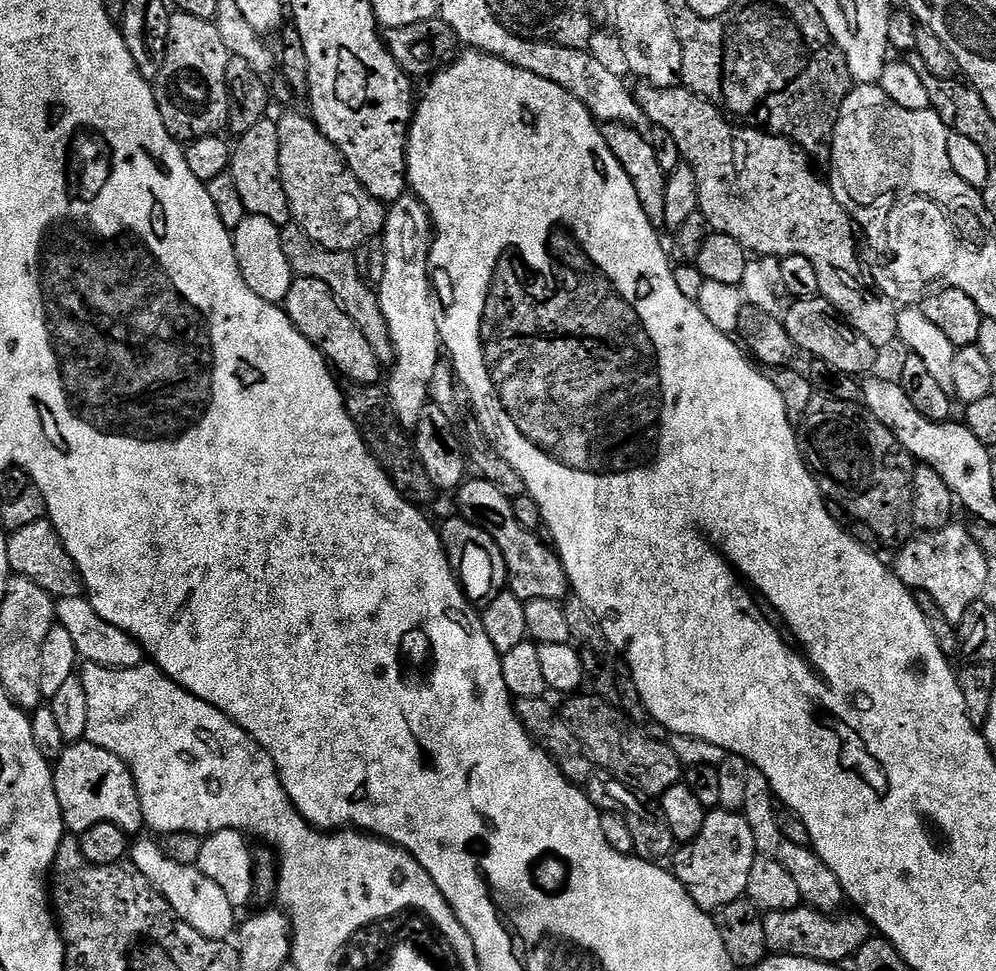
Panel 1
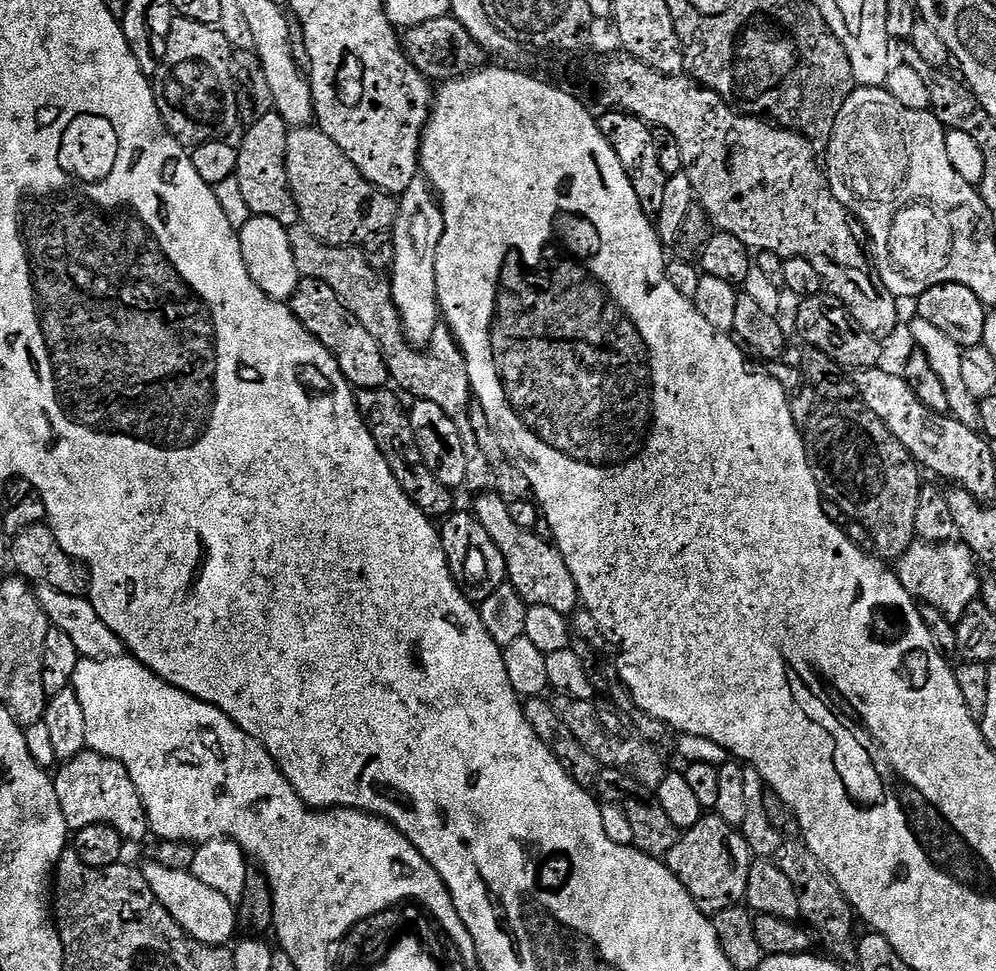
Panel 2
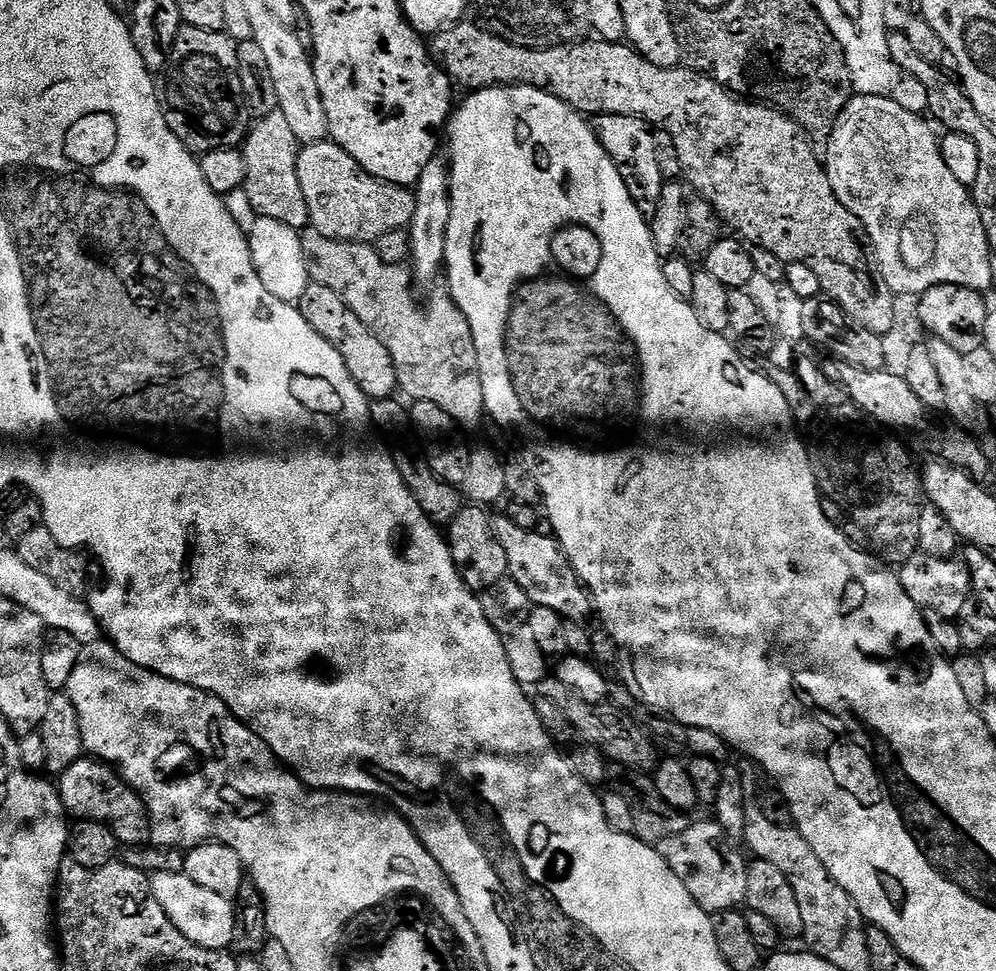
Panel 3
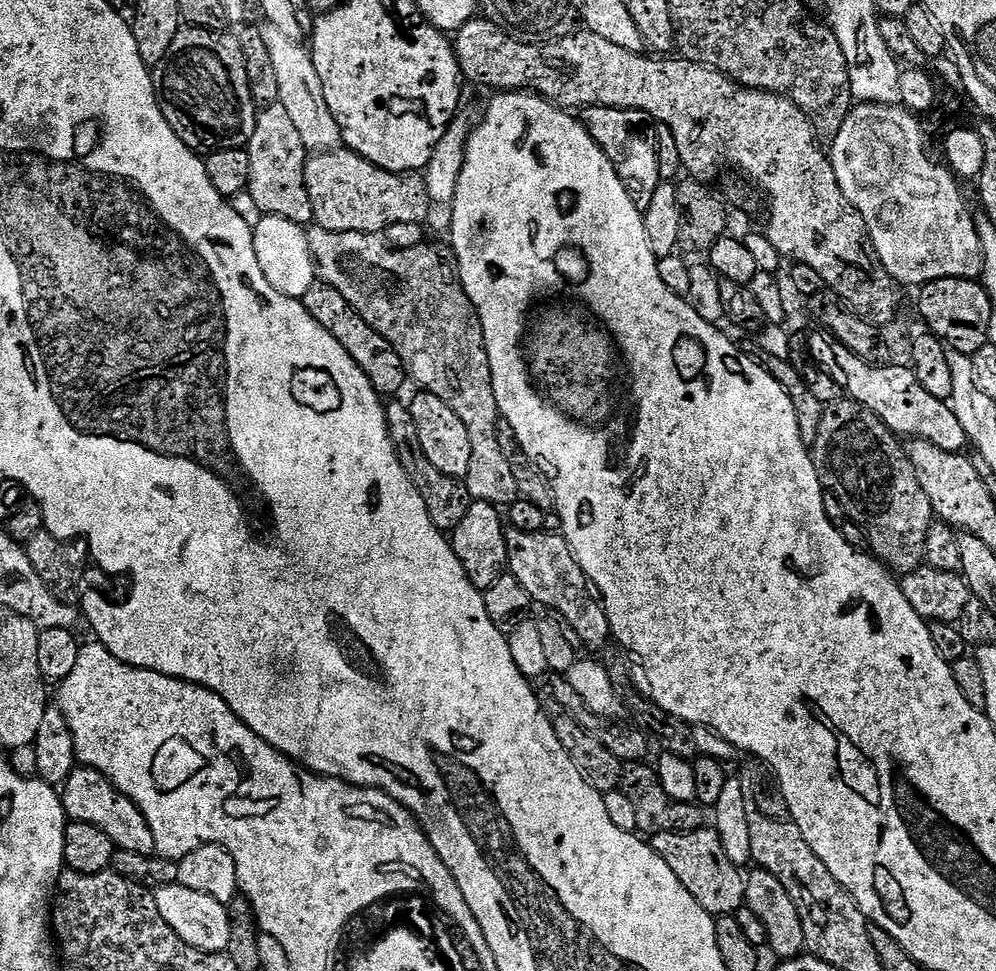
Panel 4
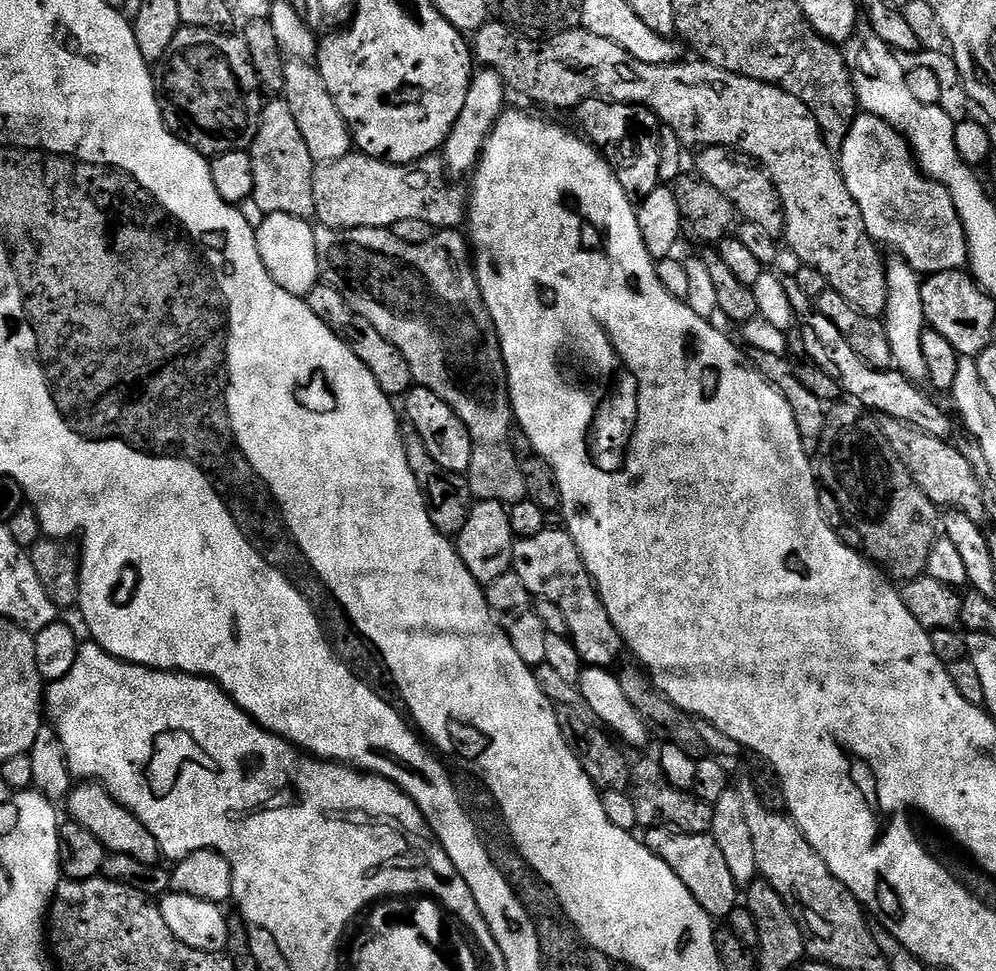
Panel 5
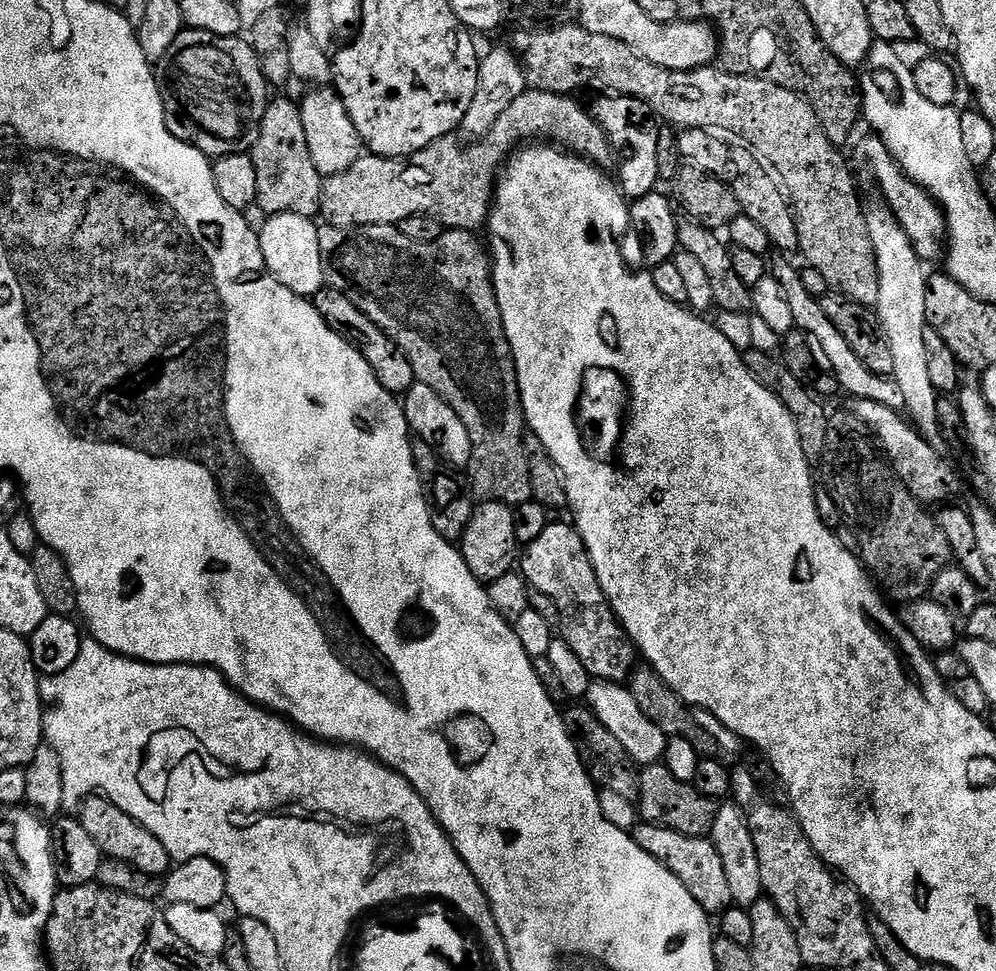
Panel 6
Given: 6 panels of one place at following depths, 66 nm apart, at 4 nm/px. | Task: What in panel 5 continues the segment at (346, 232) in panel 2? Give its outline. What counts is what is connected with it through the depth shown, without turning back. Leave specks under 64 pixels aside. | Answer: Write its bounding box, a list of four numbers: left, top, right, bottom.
[314,154,469,230]

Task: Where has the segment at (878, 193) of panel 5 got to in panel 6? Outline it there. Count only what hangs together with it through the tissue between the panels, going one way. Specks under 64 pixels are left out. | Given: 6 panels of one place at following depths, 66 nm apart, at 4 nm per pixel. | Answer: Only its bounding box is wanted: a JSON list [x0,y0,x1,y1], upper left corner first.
[864,138,949,262]

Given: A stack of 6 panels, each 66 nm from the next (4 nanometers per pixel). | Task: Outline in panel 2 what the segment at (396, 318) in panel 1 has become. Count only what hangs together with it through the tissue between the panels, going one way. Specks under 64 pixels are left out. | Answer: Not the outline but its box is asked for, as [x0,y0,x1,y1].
[390,174,444,346]

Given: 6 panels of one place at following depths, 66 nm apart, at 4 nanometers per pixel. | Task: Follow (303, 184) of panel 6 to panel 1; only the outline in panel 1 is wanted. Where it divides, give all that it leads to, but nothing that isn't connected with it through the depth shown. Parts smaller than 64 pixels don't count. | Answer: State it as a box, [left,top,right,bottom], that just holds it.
[231,118,293,225]

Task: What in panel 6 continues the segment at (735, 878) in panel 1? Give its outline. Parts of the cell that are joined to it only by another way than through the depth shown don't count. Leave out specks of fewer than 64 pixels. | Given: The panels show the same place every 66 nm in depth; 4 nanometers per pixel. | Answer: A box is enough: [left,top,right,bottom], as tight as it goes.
[634,822,732,914]

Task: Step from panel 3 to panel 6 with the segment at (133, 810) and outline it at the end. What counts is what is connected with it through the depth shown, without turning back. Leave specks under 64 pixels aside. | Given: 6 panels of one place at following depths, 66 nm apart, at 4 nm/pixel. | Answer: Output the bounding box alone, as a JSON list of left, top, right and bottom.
[78,794,174,878]

